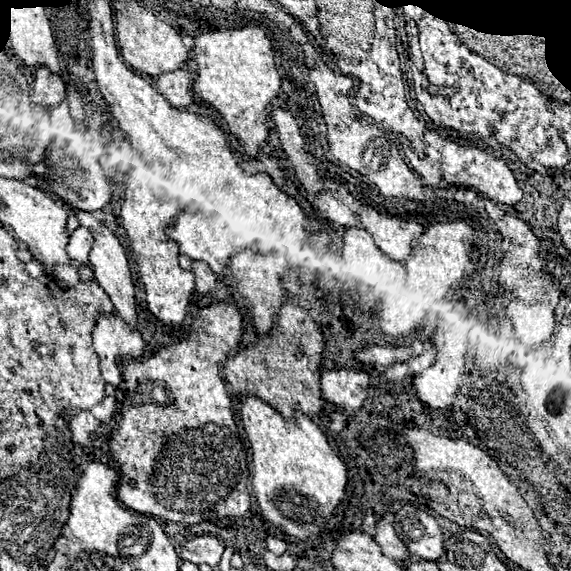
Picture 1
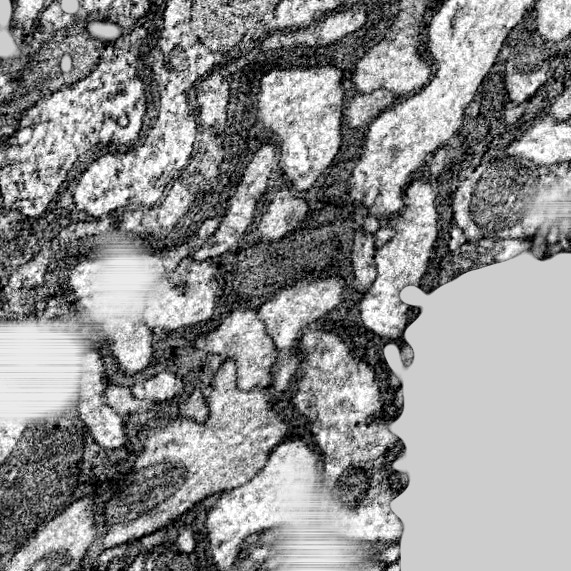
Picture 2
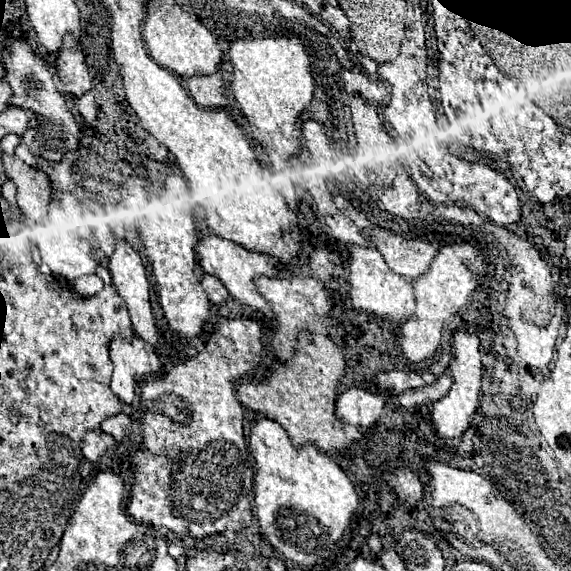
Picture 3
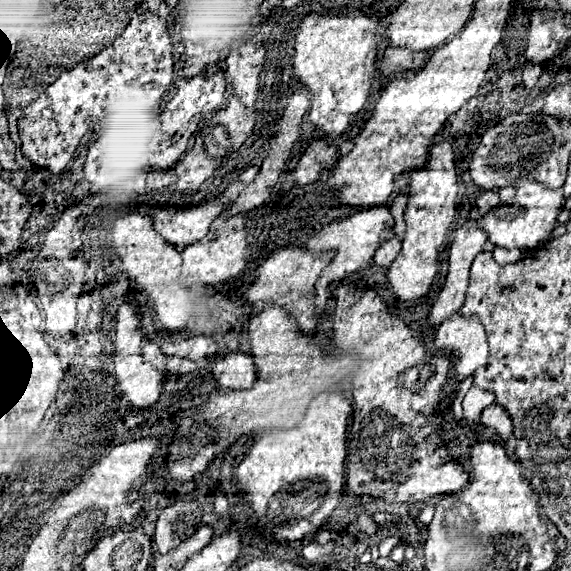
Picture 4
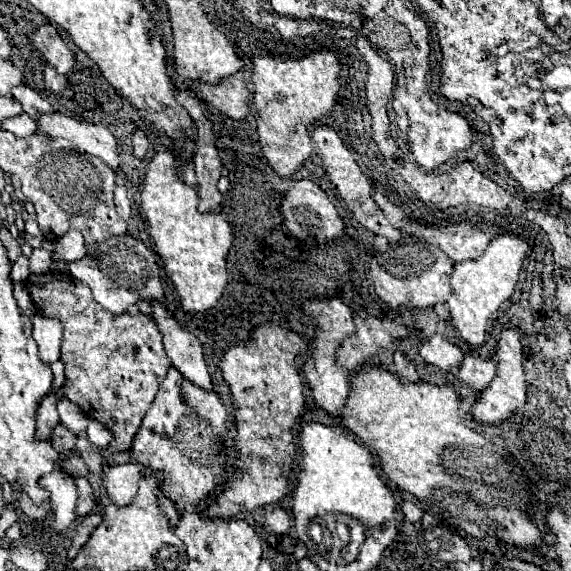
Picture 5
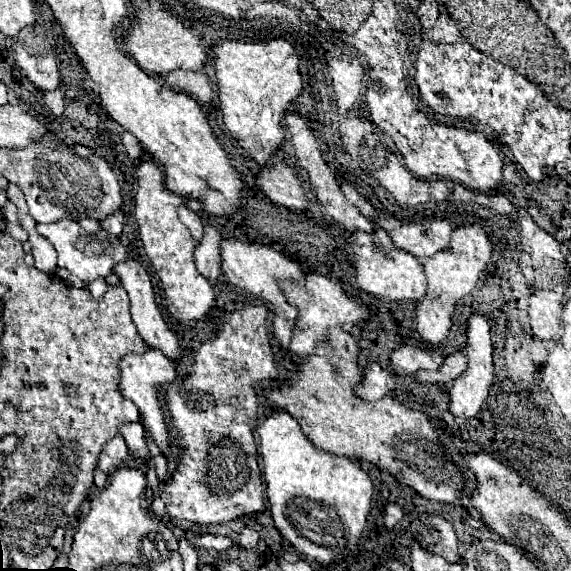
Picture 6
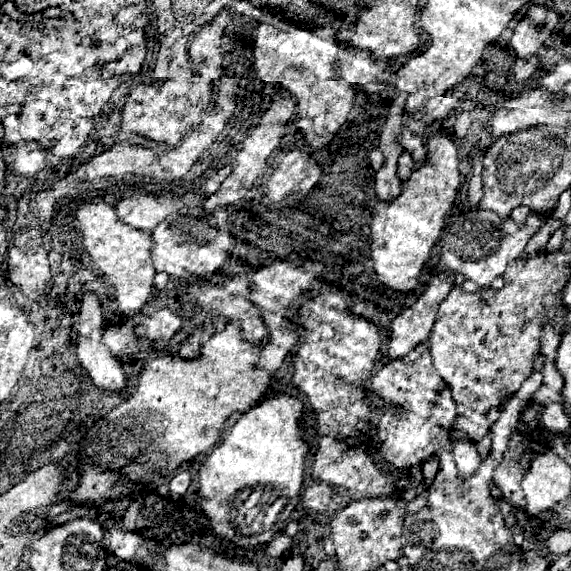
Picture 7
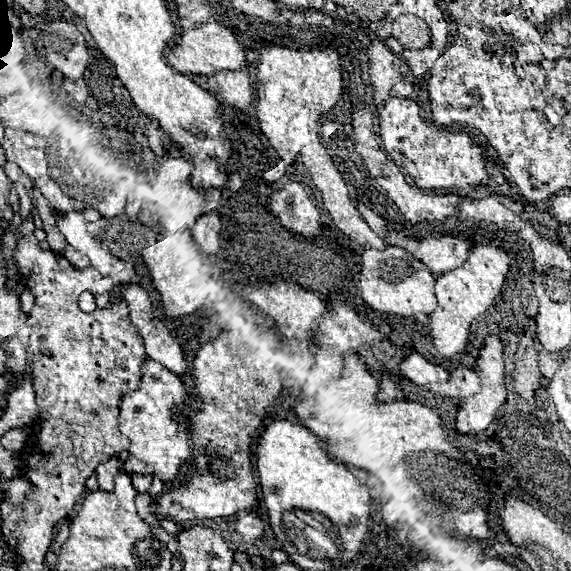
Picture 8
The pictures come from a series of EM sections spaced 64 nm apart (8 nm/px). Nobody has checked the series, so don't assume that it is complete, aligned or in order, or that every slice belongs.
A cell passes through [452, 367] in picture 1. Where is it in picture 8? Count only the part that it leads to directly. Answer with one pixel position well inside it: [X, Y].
[474, 415]

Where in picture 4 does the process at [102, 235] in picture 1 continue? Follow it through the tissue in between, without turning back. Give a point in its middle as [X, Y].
[469, 240]

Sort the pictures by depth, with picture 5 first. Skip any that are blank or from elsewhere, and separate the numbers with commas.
5, 7, 8, 2, 6, 4, 3, 1

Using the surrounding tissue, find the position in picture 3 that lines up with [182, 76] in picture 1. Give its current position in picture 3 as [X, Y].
[207, 76]

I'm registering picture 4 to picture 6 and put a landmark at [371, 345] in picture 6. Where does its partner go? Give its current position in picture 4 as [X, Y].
[228, 332]

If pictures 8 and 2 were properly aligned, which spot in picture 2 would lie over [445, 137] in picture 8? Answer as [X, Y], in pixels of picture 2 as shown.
[123, 154]

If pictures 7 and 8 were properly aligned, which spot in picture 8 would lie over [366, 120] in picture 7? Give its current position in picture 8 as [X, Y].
[255, 141]

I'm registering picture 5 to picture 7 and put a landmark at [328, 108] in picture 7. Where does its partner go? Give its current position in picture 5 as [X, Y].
[271, 133]

